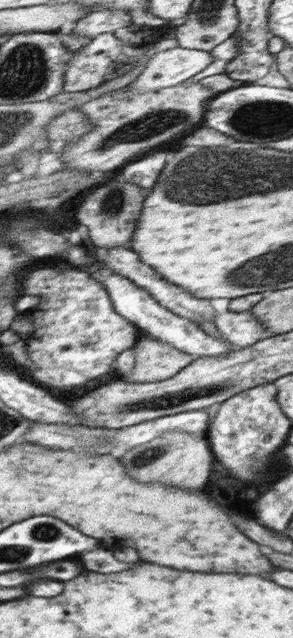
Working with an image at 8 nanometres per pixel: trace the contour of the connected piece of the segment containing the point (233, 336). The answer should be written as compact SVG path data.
M228 310L217 313L214 323L221 337L239 349L253 346L254 343L267 337L263 323L259 323L259 319L250 310L241 312Z

